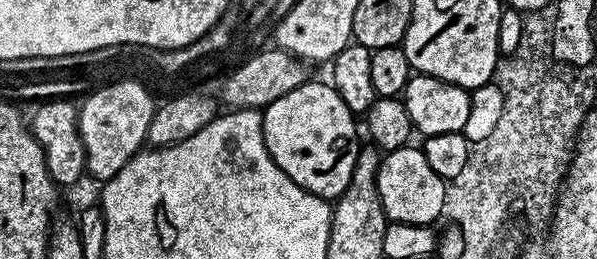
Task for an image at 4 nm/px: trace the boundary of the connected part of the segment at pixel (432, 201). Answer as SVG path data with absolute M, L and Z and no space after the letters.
M409 146L387 153L380 161L376 181L384 213L388 215L389 221L431 225L432 220L441 219L446 181L426 162L426 155L419 147Z

